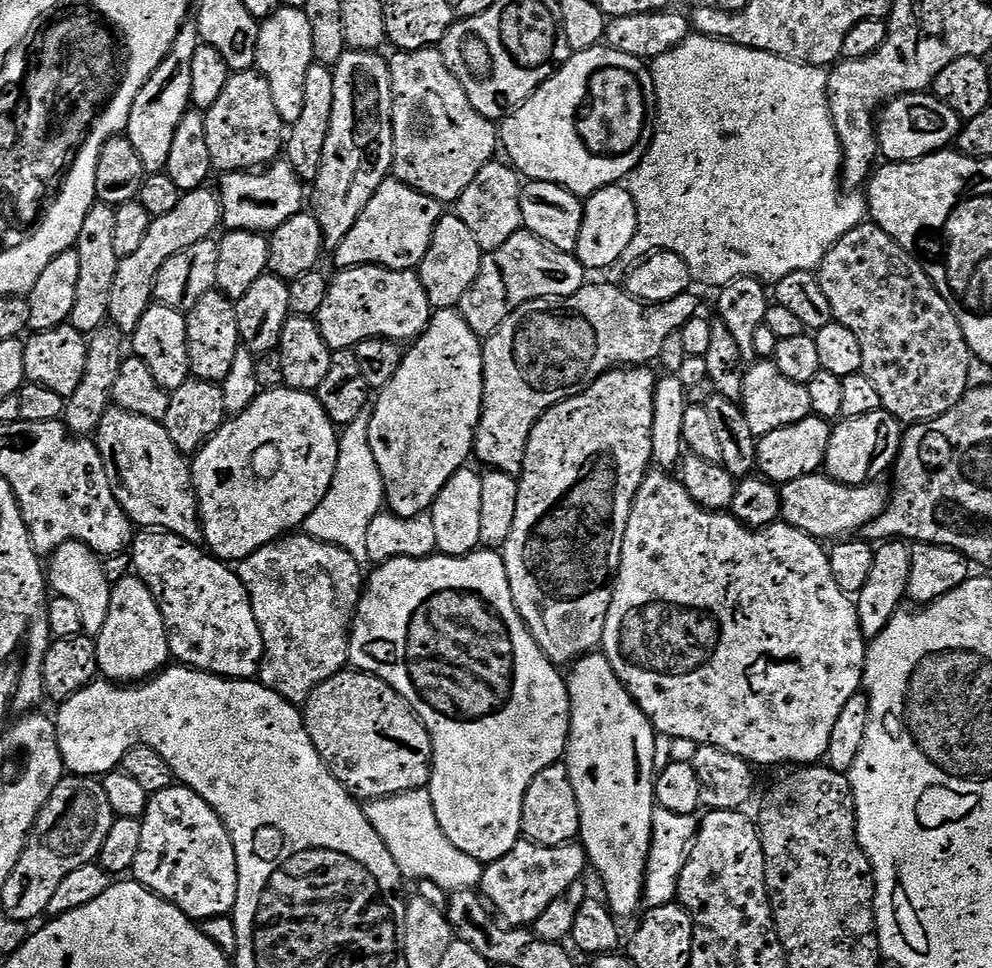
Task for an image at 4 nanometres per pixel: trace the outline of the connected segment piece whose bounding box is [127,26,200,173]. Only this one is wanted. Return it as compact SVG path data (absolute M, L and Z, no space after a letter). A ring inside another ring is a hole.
M188 27L186 35L180 34L171 47L165 63L144 84L140 92L135 93L132 104L132 117L128 120L127 135L132 145L143 158L144 167L149 173L167 169L170 148L180 123L190 111L192 104L193 65L188 65L196 56L200 47L198 31Z

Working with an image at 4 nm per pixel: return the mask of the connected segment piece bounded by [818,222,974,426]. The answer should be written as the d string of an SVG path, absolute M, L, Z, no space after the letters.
M861 222L856 228L851 228L845 236L838 238L835 246L825 254L820 263L818 275L826 298L830 298L833 321L854 330L854 334L858 334L858 342L862 342L862 371L874 382L874 388L878 390L878 398L883 411L890 413L894 419L900 421L901 425L911 426L923 420L938 418L949 412L954 406L958 406L958 402L970 387L968 375L972 372L974 357L972 351L968 349L968 343L962 334L962 326L958 322L954 310L948 304L948 299L934 286L932 279L926 274L924 265L913 253L907 252L898 241L890 238L890 234L886 234L886 230L882 230L874 222Z

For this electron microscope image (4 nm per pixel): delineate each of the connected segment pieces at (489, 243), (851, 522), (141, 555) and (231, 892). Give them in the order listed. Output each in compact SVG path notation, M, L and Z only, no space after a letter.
M490 162L482 166L482 170L478 170L478 178L474 178L470 186L466 186L466 190L454 204L455 215L466 222L466 226L470 226L484 253L498 250L498 246L502 246L514 233L521 231L524 222L520 205L521 177L507 163L496 163Z
M827 474L803 476L792 480L779 489L783 523L802 530L807 536L825 538L844 538L862 530L870 521L875 520L886 507L886 492L875 482L867 484L843 484Z
M140 530L135 533L134 539L130 545L130 553L132 552L132 564L135 575L147 584L148 589L152 591L157 600L160 602L160 609L164 615L164 624L168 627L168 651L173 657L176 656L181 665L195 668L201 672L210 672L214 676L227 676L233 680L250 680L259 673L262 644L260 638L260 627L256 621L256 615L252 609L252 599L248 597L248 590L244 587L244 583L240 581L239 575L235 571L232 572L225 561L217 558L215 555L203 552L202 547L197 546L190 540L185 540L183 536L176 536L172 532L157 531L157 530Z
M173 786L151 793L148 809L140 820L142 843L134 858L131 875L135 883L143 884L164 900L177 904L194 922L225 917L236 905L238 894L238 866L236 847L219 814L200 797L193 788Z

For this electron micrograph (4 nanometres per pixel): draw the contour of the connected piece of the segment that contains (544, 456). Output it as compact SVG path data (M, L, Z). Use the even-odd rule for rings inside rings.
M617 366L604 372L583 390L567 396L562 402L558 402L553 408L546 410L546 414L542 414L542 418L538 418L534 430L530 430L524 470L518 477L520 490L518 492L518 510L514 514L514 530L510 530L510 538L504 543L502 555L512 597L516 602L520 617L524 619L528 629L532 631L532 636L535 637L540 649L557 666L571 665L581 656L589 655L593 650L601 647L604 638L606 614L610 610L612 585L616 579L616 571L620 568L622 542L626 534L630 510L636 503L636 495L645 476L648 475L654 464L652 427L654 426L655 390L658 376L652 373L650 369L651 367L648 366Z

